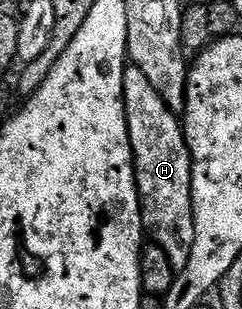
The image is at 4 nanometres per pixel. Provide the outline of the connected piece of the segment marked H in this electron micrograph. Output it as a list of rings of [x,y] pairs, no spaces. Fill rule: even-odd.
[[[129,67],[123,76],[123,102],[127,112],[127,126],[131,150],[135,156],[135,182],[139,192],[139,206],[143,212],[143,228],[146,236],[169,255],[169,263],[178,271],[189,263],[189,255],[195,238],[195,220],[191,202],[191,152],[183,134],[180,118],[168,107],[161,95],[153,91],[153,86],[141,71]]]

